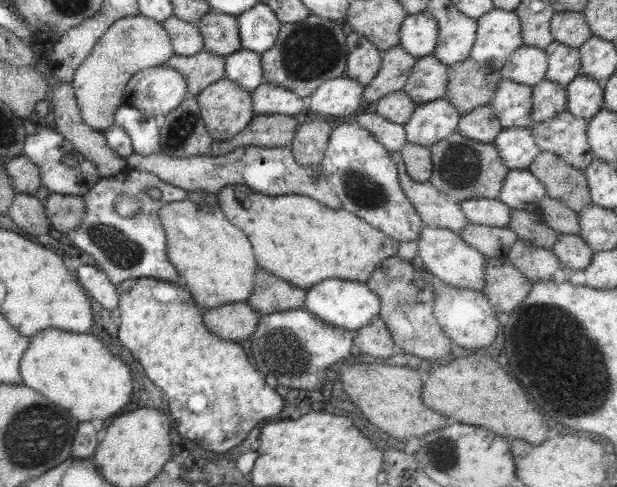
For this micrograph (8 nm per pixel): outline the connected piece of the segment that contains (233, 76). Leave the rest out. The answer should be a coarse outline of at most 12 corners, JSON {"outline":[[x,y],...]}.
{"outline":[[241,48],[224,57],[225,79],[249,93],[264,82],[259,55]]}

